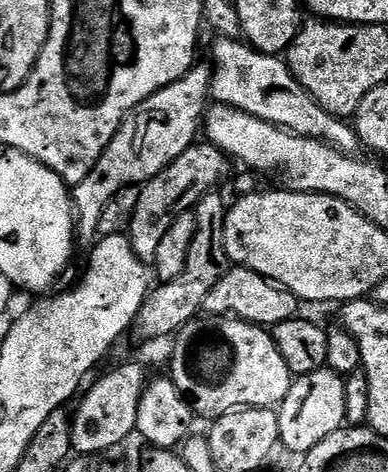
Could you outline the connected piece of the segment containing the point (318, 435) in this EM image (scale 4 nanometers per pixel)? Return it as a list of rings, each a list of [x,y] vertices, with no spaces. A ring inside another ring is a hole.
[[[326,368],[298,375],[292,381],[285,400],[279,403],[277,413],[282,449],[292,450],[296,456],[309,453],[325,440],[325,436],[333,436],[333,432],[343,429],[347,422],[344,375]]]

